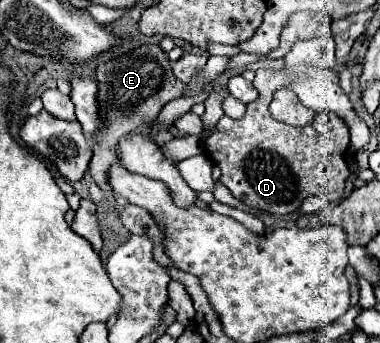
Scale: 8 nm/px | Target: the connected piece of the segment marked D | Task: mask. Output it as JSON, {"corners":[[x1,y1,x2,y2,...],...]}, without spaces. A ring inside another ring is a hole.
{"corners":[[256,69,254,87,258,99,248,103,242,119,222,117,206,139,206,153,220,167,220,181,230,189,230,193,252,209,278,215,298,211,302,201,310,195,324,197,328,203,342,201,344,183,350,177,346,155,342,155,348,151,350,133,338,115,330,111,318,112,306,127,292,127,272,119,268,111,272,95,288,85,290,75,286,69]]}

